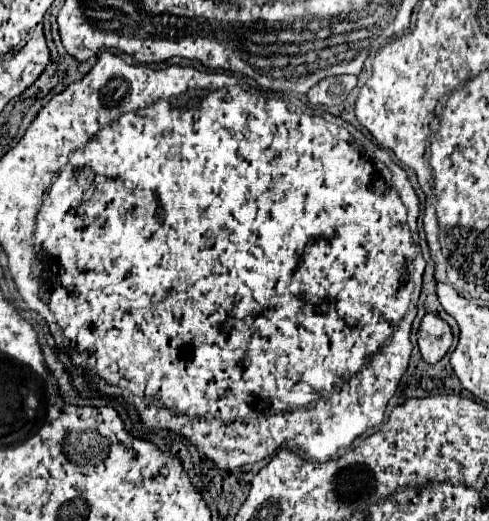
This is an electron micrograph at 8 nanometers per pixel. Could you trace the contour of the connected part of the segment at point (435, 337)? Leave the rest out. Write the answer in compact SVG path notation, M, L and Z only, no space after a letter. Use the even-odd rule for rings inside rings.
M426 314L422 318L416 340L418 340L418 350L422 354L422 360L428 364L436 364L446 356L446 352L452 346L452 330L440 316Z

